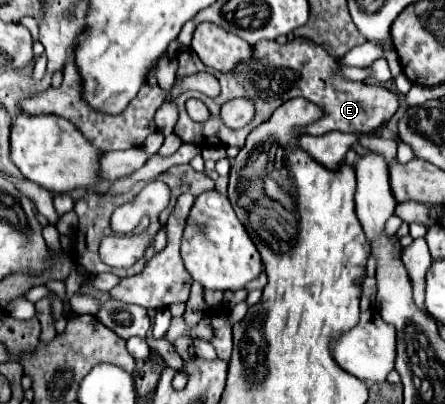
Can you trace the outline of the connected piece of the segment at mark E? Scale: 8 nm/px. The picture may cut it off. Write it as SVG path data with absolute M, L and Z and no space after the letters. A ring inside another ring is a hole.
M296 37L292 43L284 43L278 45L276 41L260 41L254 47L254 55L248 63L242 63L236 67L234 73L212 73L218 83L220 83L220 95L216 99L210 99L198 91L186 91L184 95L178 97L178 109L180 109L180 119L174 127L174 133L184 141L184 143L192 143L198 147L226 147L226 145L234 145L234 147L242 147L246 135L258 127L260 123L268 121L270 115L274 113L276 107L280 107L284 101L292 99L292 97L304 97L312 103L316 103L318 107L322 107L324 117L318 119L316 123L302 127L300 133L308 133L308 135L324 135L328 131L344 131L344 133L356 133L356 131L364 131L370 133L376 127L380 127L386 119L390 119L396 109L400 107L398 103L398 93L386 89L384 85L370 85L370 83L360 83L360 81L350 81L344 79L340 75L338 63L336 59L332 59L332 55L328 55L320 45L312 43L310 39L300 39ZM196 97L200 101L204 101L204 105L210 109L210 119L204 123L196 123L188 117L184 103ZM236 97L248 97L256 103L256 115L252 119L252 123L248 123L246 127L232 131L228 129L220 117L218 117L218 109L222 103L236 99Z

